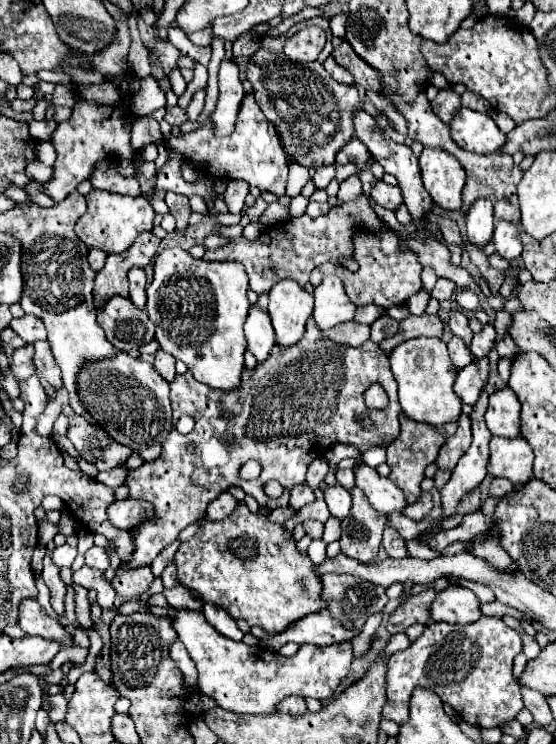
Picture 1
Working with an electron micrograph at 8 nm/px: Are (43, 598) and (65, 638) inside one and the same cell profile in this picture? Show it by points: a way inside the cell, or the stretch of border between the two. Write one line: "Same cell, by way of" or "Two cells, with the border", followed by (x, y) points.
Two cells, with the border (36, 598), (38, 603), (40, 603), (41, 607), (44, 607), (49, 617), (54, 618), (56, 621), (58, 621)

